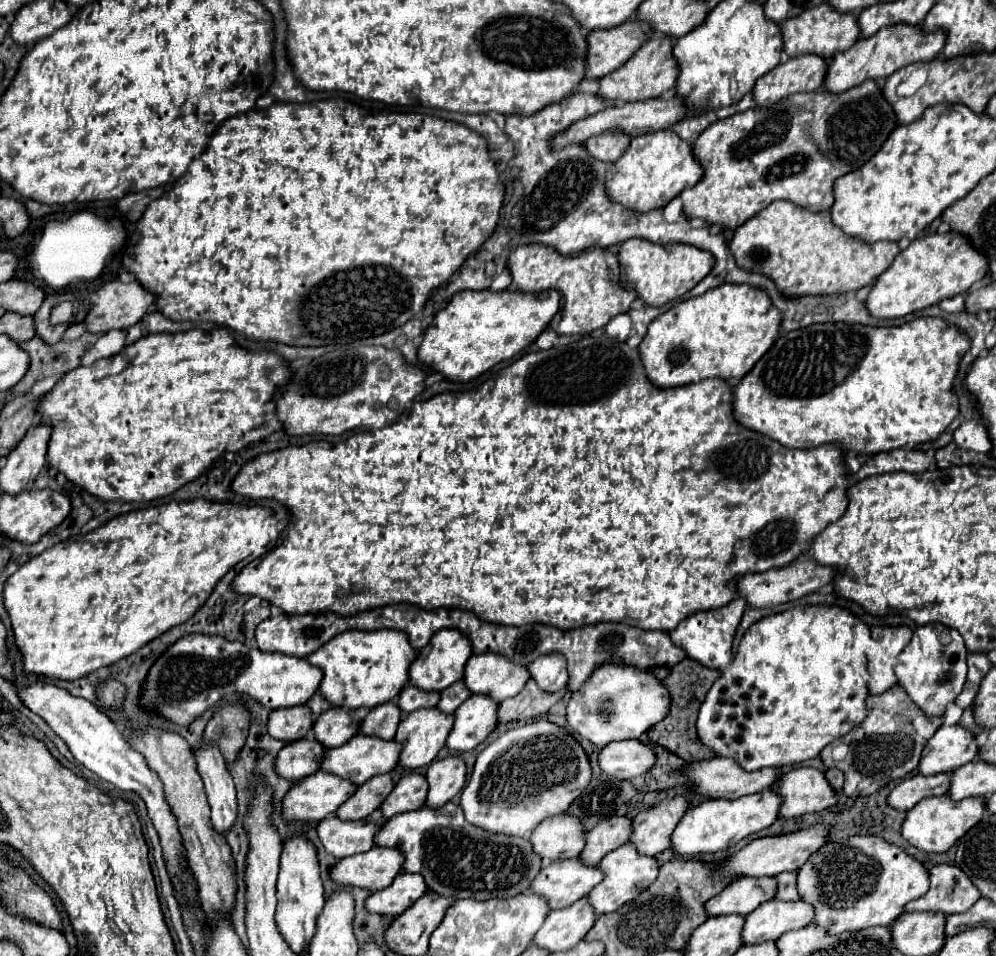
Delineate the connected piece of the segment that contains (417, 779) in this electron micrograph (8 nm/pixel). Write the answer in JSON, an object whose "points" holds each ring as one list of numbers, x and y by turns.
{"points":[[418,773,404,775,394,785,392,793,380,803,380,811,384,813,384,817,392,817,396,813,420,809,424,805,426,791,428,791,428,787,426,787,426,781,422,775,418,775]]}

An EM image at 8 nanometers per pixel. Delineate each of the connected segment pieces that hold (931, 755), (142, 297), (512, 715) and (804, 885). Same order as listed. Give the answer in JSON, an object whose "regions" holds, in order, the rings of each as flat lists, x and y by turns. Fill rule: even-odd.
{"regions":[[[960,725,940,727,926,743,918,763,920,775,950,773,952,769,974,761,978,753,974,737]],[[112,281,92,295,90,311,86,317,94,317,94,321,88,319,86,329,94,333,126,329,138,323,152,303,154,295,140,287,138,281]],[[530,679,526,687,512,699,506,699,498,705,498,721,536,721,546,715,546,711,566,693,562,689,560,693,544,693,538,689,538,685],[530,683,530,689,528,689]],[[854,835,842,841,828,841,816,853,812,853,808,861,798,869,796,887,800,899,814,907,814,925,824,927,830,935,838,935,842,931,860,931,876,925,890,925,902,913,902,907,908,901,918,899,928,891,928,871,900,847,890,845,876,835]]]}

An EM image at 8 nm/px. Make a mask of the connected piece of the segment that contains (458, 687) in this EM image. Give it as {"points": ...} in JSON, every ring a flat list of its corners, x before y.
{"points":[[456,681,456,683,450,685,448,689,440,691,440,701,438,701,436,709,442,711,442,713,450,713,450,715,452,715,452,713,456,711,456,707,458,707,462,701,466,701,468,697,470,697,470,693,466,691,464,681]]}

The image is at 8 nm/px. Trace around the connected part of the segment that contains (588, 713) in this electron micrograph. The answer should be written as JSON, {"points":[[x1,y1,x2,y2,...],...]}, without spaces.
{"points":[[602,665,596,673,592,673,590,681,586,681,584,687,570,697,566,721,578,735,592,741,596,747,604,747,610,741,638,739,652,725,664,719,668,705,668,691,664,691,660,681,648,671,624,669,622,665]]}

